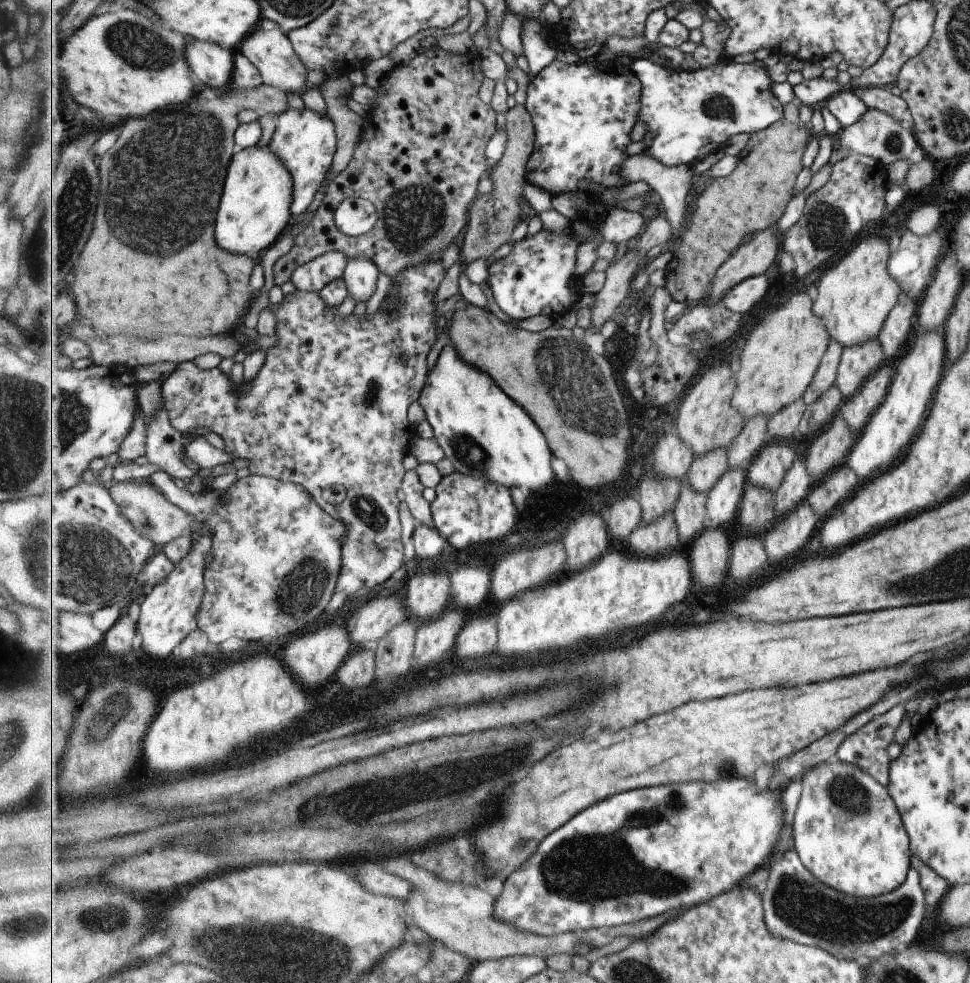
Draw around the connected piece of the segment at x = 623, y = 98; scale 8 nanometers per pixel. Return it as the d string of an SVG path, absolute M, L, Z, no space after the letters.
M589 59L580 64L556 60L550 64L530 82L528 88L526 105L537 127L537 149L529 162L527 180L544 187L553 195L576 192L578 182L584 178L592 179L607 188L625 186L619 172L621 164L628 158L626 150L632 144L630 136L634 132L634 125L641 117L644 88L641 75L618 59L603 63Z

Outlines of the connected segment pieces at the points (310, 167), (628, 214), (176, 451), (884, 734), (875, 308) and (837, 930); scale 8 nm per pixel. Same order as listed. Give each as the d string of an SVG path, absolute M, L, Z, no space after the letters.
M290 108L279 118L279 125L271 141L271 149L283 158L287 167L295 176L295 201L293 204L294 220L302 218L310 205L317 200L317 194L327 182L329 172L339 149L340 137L337 122L330 117L328 110L320 115L314 110Z
M616 207L606 216L601 229L601 236L606 241L614 242L616 246L626 244L638 238L647 227L646 216L642 211L630 210L626 207Z
M165 394L164 403L159 413L150 419L148 428L148 460L156 463L160 468L164 467L170 476L184 479L196 476L196 472L184 462L184 433L180 432L172 422L169 408L166 406Z
M898 704L894 706L892 710L888 710L886 714L874 718L867 722L860 730L856 730L843 740L837 748L835 758L847 763L854 763L858 765L862 770L865 770L868 774L873 775L873 777L884 786L889 783L889 766L890 758L888 758L887 748L890 743L894 741L894 732L898 728L898 720L902 720L904 716L904 706Z
M868 236L858 242L838 264L830 266L817 284L813 310L824 319L832 339L843 348L878 337L880 329L892 307L896 304L901 288L890 276L887 262L890 256L888 242L880 236Z
M796 848L774 864L763 894L767 922L778 938L818 947L847 961L874 961L919 942L918 928L925 909L920 873L914 868L897 889L873 897L855 897L817 879Z

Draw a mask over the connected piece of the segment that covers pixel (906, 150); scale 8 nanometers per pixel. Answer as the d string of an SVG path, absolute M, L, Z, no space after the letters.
M867 108L864 114L850 126L842 128L838 135L839 149L833 151L829 163L834 164L837 161L843 160L850 153L858 153L859 155L868 155L873 159L879 160L888 166L901 158L908 158L909 164L915 163L922 159L922 148L917 143L913 131L904 128L900 121L894 117L887 115L886 111Z

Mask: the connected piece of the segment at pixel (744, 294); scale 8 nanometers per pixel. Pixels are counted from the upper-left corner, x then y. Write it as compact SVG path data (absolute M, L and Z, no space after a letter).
M758 275L740 284L725 298L723 302L730 310L740 314L748 314L752 308L758 306L758 302L768 294L770 283L774 275Z

